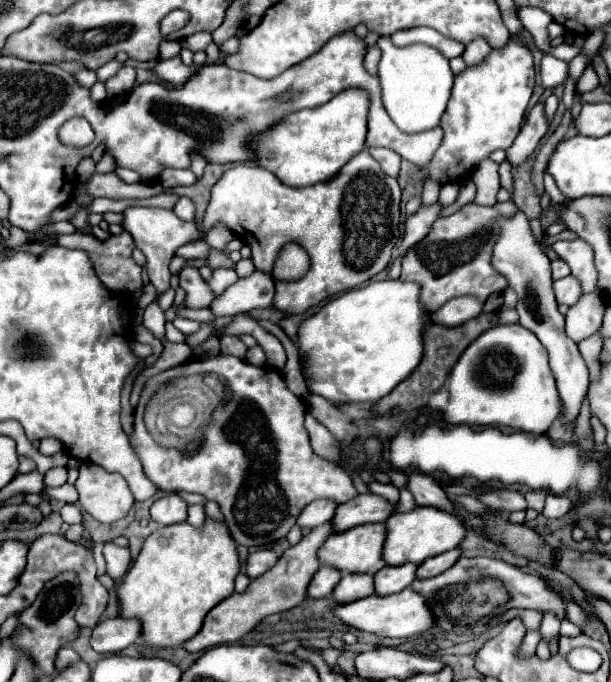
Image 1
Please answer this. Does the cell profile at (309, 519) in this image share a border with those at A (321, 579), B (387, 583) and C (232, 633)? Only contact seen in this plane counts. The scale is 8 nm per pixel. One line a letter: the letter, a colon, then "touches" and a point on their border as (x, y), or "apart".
A: apart
B: apart
C: touches (321, 524)

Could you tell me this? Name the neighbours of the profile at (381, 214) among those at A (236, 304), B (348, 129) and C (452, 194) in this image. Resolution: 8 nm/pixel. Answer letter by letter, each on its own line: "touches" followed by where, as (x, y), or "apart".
A: touches (273, 283)
B: touches (314, 183)
C: apart

